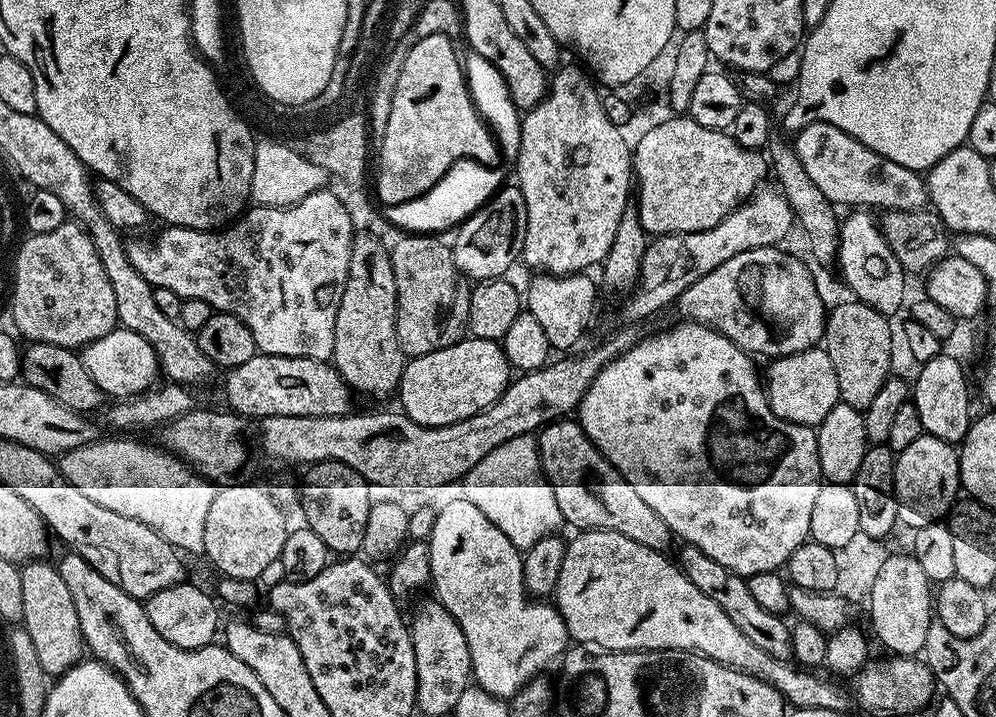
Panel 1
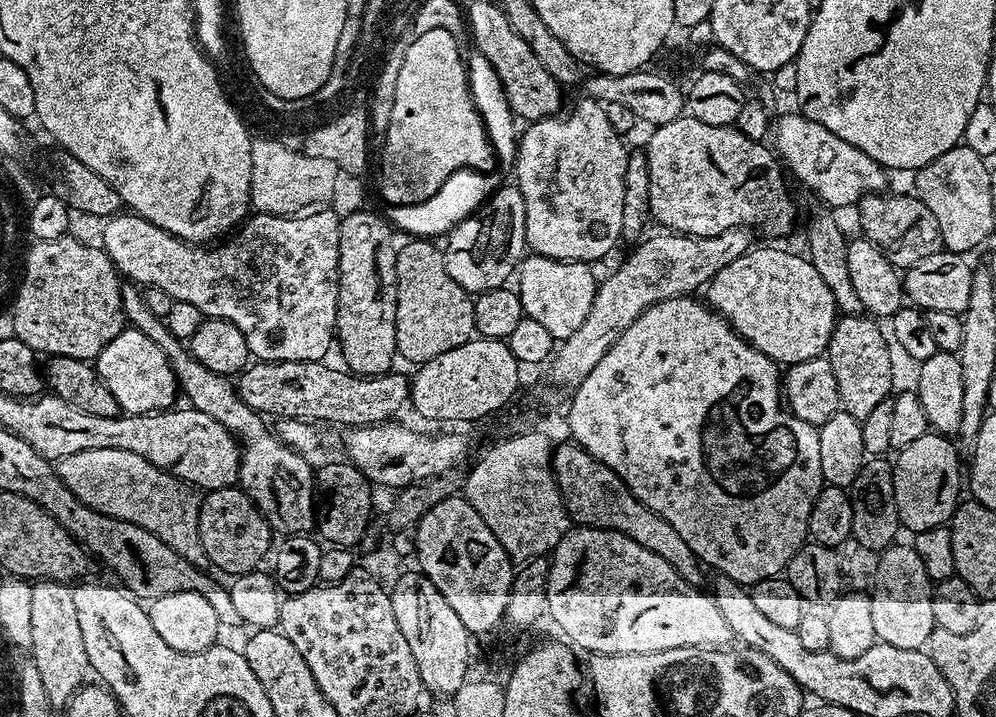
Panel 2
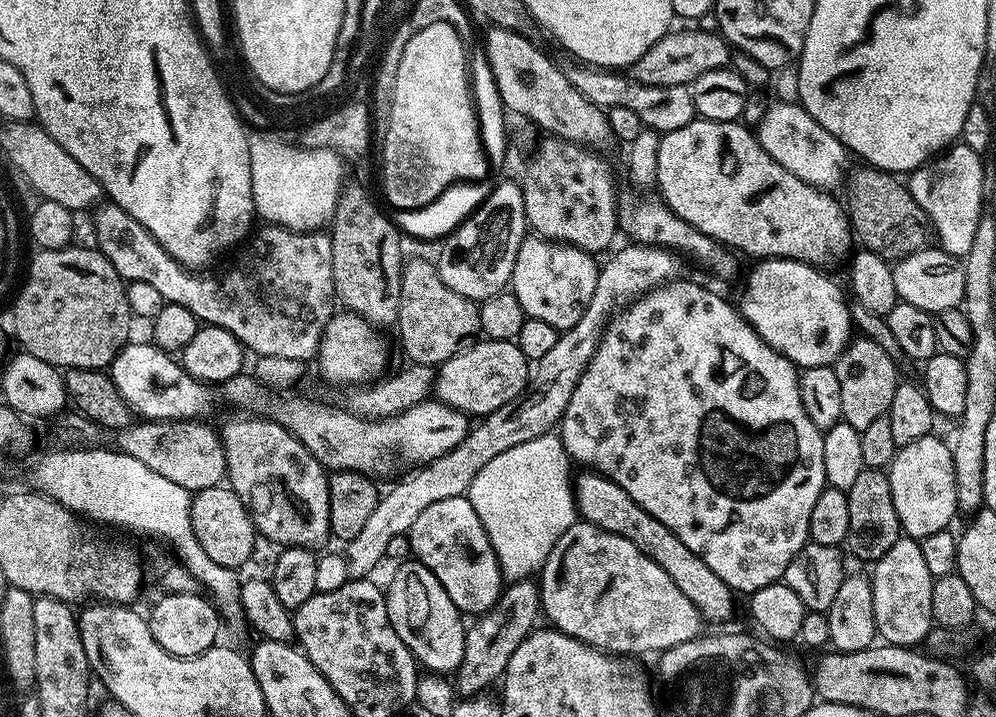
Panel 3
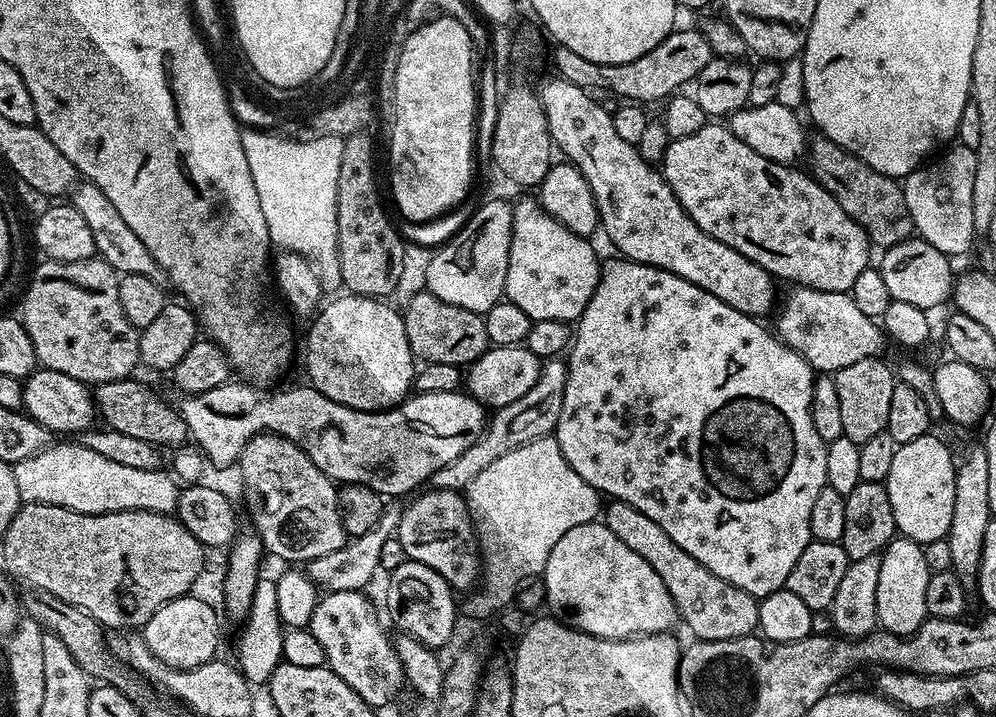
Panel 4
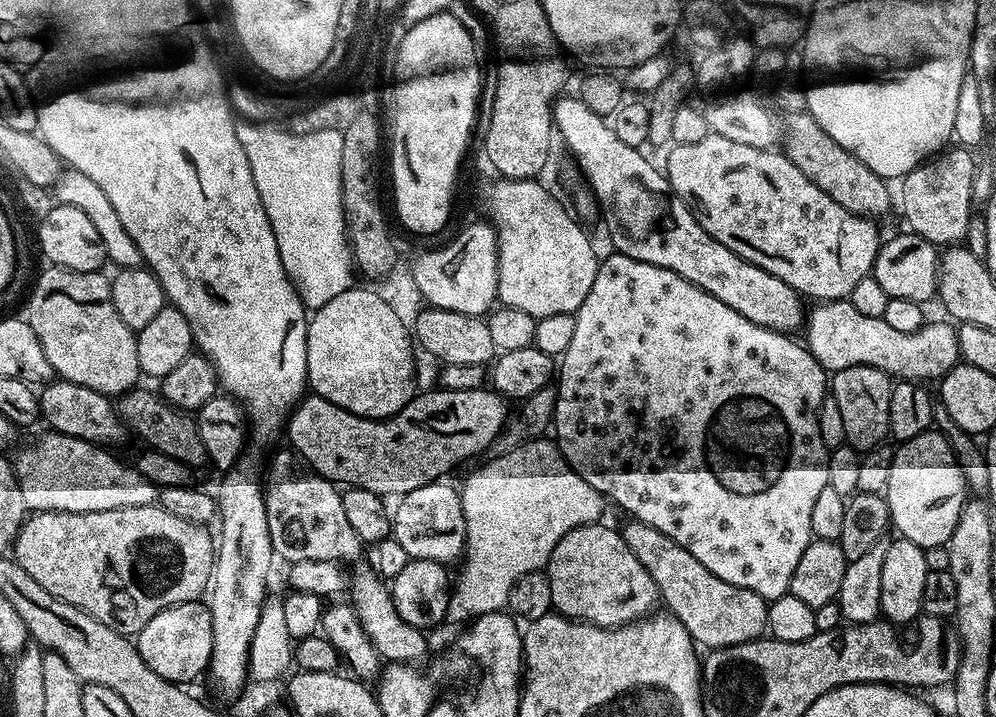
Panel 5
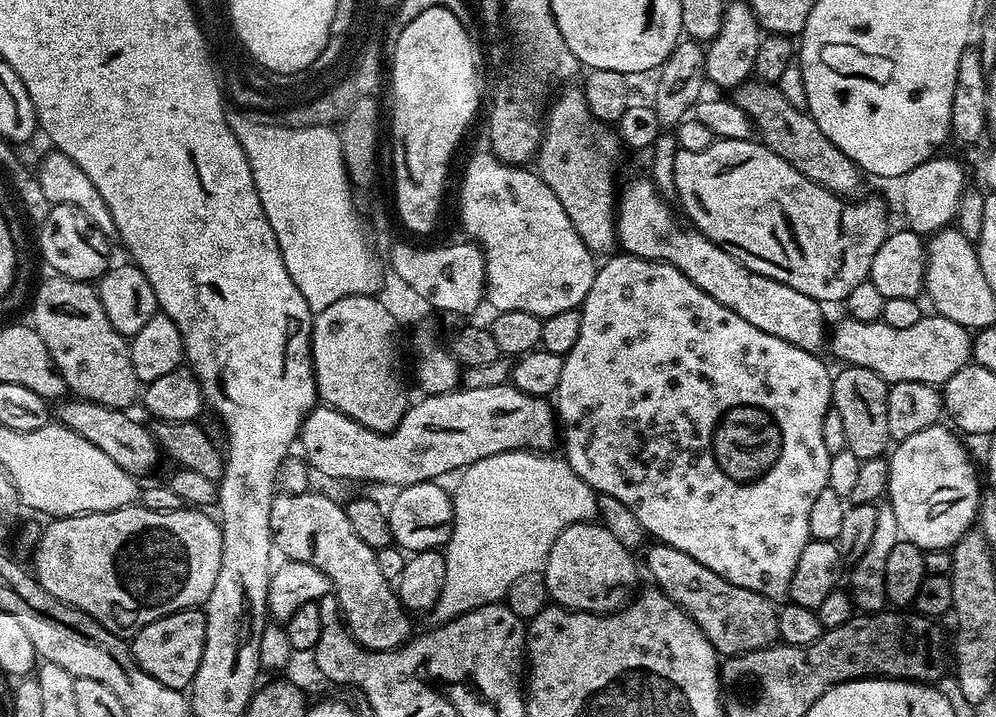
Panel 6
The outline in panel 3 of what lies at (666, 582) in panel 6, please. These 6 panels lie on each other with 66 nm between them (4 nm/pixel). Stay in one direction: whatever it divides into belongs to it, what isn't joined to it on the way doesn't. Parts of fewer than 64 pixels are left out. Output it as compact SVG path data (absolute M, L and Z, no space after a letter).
M591 470L581 473L574 480L574 495L579 515L587 523L634 542L634 546L638 546L638 550L642 550L646 558L658 562L658 566L662 566L662 570L666 570L666 574L674 578L674 586L678 586L678 590L682 590L682 594L686 594L686 598L694 602L701 621L724 624L735 614L737 597L732 589L726 586L726 582L722 582L722 578L718 578L718 574L714 574L714 570L706 567L698 554L689 550L686 542L679 540L666 526L662 526L658 518L646 514L646 510L642 510L642 506L638 506L638 502L634 502L634 498L630 498L630 494L626 494L626 490L622 490L613 480L607 480L599 472Z

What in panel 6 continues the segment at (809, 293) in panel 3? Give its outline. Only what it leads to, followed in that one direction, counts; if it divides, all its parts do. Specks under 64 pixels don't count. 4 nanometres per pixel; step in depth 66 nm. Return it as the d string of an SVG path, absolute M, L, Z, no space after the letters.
M939 314L921 315L914 326L906 330L894 330L894 326L883 322L858 322L851 318L831 329L830 348L844 366L874 370L889 385L898 382L926 382L943 386L958 370L972 360L973 333L958 322Z

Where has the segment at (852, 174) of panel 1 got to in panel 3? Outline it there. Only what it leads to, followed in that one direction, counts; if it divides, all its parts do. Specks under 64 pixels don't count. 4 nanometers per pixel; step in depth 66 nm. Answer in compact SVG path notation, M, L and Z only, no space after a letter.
M798 102L773 103L764 112L763 118L757 121L754 135L773 160L808 185L828 192L843 183L846 176L844 162L848 159L847 149Z

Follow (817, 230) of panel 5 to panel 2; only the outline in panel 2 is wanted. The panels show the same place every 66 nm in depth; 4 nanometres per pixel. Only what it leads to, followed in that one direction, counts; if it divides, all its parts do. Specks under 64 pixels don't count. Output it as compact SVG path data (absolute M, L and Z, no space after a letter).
M682 115L674 122L653 127L651 129L652 137L648 140L646 151L648 153L648 169L650 170L650 202L648 210L653 221L661 224L661 229L671 230L673 233L681 236L717 236L728 230L735 228L746 228L757 230L756 228L765 228L768 232L773 232L776 236L784 236L792 228L792 223L796 220L796 208L792 205L792 196L788 193L788 188L784 185L785 169L775 151L767 143L759 140L751 140L743 136L735 126L723 128L722 126L706 126L706 122L698 122L698 118L690 115Z

